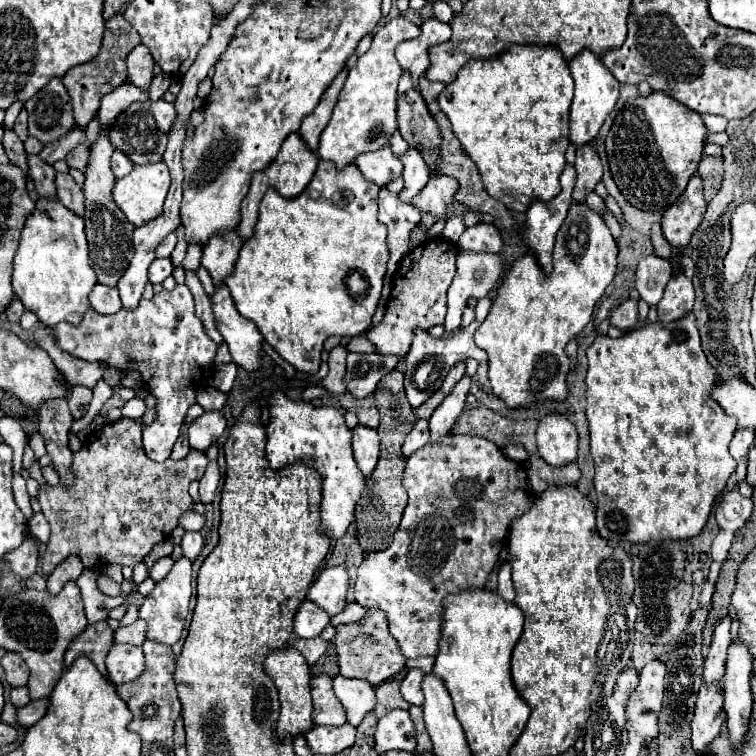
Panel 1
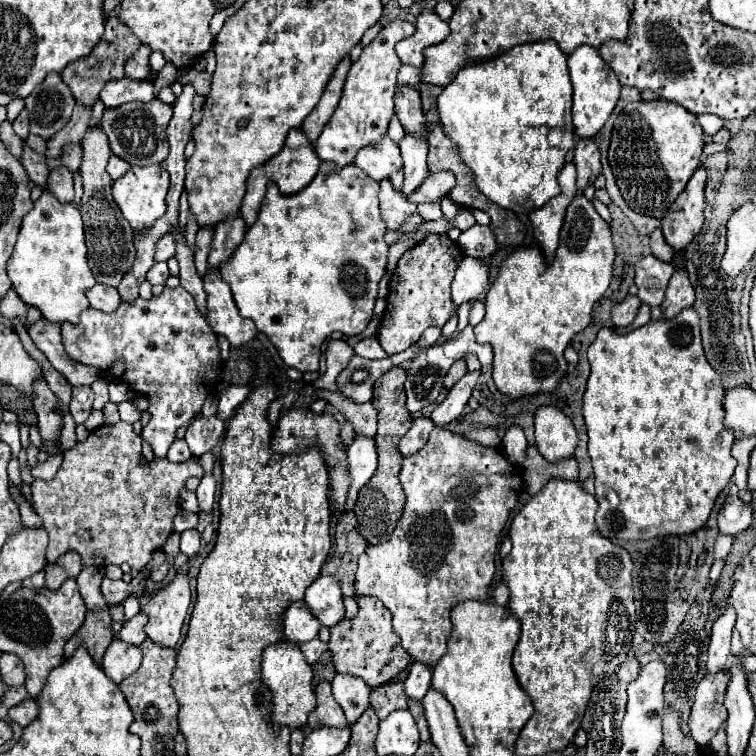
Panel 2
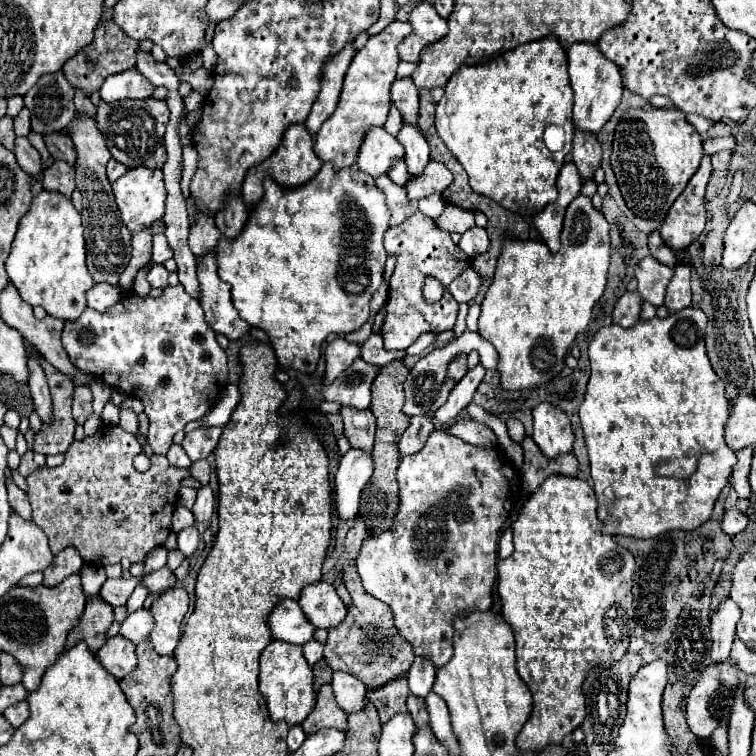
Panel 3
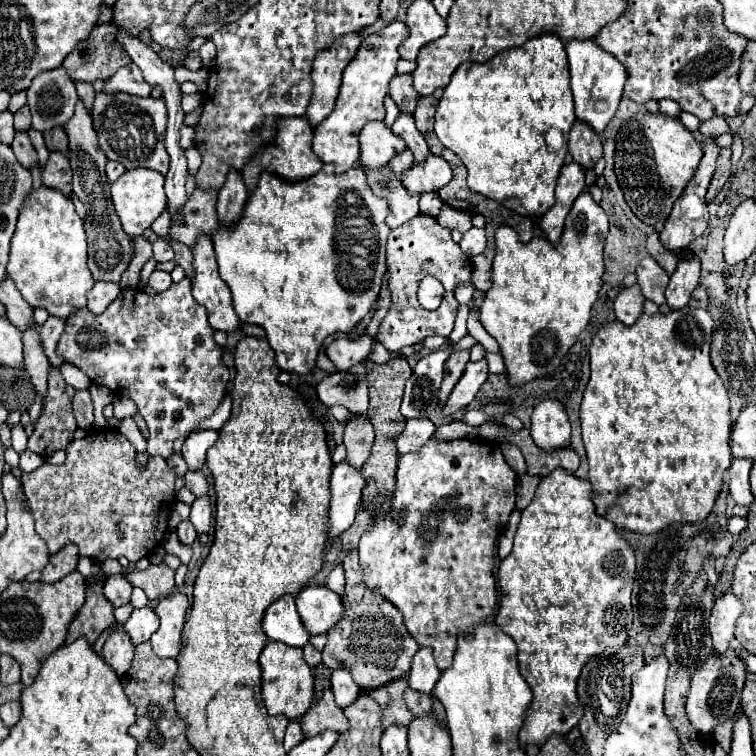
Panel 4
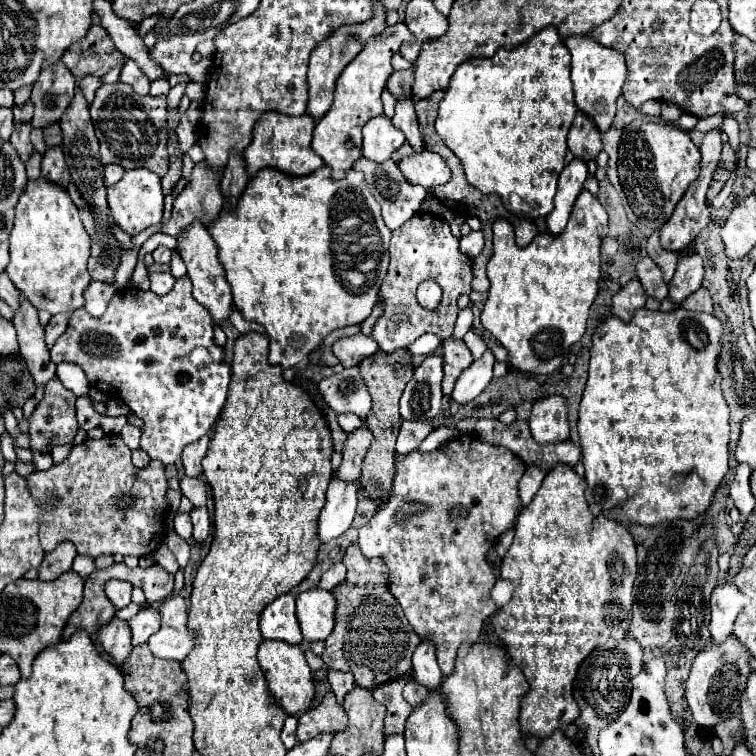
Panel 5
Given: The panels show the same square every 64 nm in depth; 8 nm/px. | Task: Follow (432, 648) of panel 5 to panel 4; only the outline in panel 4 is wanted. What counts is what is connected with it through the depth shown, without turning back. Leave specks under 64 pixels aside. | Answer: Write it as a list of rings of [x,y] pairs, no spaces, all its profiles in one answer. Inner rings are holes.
[[[420,648],[414,654],[414,662],[410,668],[410,676],[408,676],[408,684],[418,690],[418,692],[428,692],[432,694],[436,682],[440,680],[440,670],[434,662],[432,650],[430,648]]]

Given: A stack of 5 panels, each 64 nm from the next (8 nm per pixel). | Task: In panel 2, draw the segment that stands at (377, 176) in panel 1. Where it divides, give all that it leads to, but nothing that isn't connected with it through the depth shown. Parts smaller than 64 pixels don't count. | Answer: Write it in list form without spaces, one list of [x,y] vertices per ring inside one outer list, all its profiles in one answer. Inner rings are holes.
[[[384,134],[380,142],[362,148],[358,152],[354,164],[360,166],[370,178],[380,182],[384,178],[390,178],[390,174],[396,172],[398,168],[402,168],[400,148],[398,148],[398,144],[392,142],[392,138],[388,134]]]

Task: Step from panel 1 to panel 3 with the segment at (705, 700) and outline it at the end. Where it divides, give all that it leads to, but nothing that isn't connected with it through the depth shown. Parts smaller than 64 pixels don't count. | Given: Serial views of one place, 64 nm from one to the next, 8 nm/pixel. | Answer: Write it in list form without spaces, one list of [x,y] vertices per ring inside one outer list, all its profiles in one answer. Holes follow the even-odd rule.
[[[730,658],[726,662],[718,662],[718,664],[710,664],[704,668],[700,680],[694,684],[690,696],[688,696],[688,704],[686,704],[686,720],[690,730],[698,736],[698,738],[710,738],[712,732],[720,726],[726,724],[730,720],[730,708],[734,704],[734,694],[738,684],[742,682],[742,674],[736,666],[736,662]]]

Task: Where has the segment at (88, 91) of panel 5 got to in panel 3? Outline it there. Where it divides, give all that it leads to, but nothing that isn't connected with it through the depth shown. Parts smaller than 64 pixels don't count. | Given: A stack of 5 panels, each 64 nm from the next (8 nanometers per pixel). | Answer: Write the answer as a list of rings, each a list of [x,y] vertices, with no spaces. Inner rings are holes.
[[[76,90],[76,98],[74,98],[74,104],[76,104],[76,110],[78,112],[86,112],[88,116],[94,116],[96,114],[96,106],[92,104],[92,100],[88,98],[88,94]]]

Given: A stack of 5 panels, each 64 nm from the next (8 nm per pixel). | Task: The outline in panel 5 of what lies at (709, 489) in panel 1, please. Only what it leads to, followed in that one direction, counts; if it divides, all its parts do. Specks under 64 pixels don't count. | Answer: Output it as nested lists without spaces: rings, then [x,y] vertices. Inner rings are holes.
[[[640,308],[634,312],[630,322],[620,320],[618,316],[608,316],[594,332],[592,338],[592,350],[590,350],[590,370],[588,370],[588,382],[582,394],[580,410],[578,410],[578,434],[582,442],[582,464],[584,464],[584,478],[586,478],[586,500],[594,516],[604,514],[606,518],[618,520],[618,522],[640,522],[644,526],[660,524],[664,520],[674,520],[674,518],[696,518],[702,514],[712,496],[714,490],[720,486],[728,472],[728,440],[730,440],[730,426],[728,426],[728,404],[724,402],[722,396],[722,376],[718,372],[718,362],[722,354],[722,324],[716,316],[702,314],[702,312],[692,312],[684,308],[676,308],[672,312],[652,312],[646,308]]]

